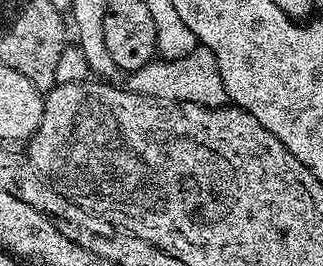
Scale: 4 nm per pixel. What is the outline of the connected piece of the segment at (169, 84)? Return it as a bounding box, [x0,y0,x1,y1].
[124,47,227,108]

